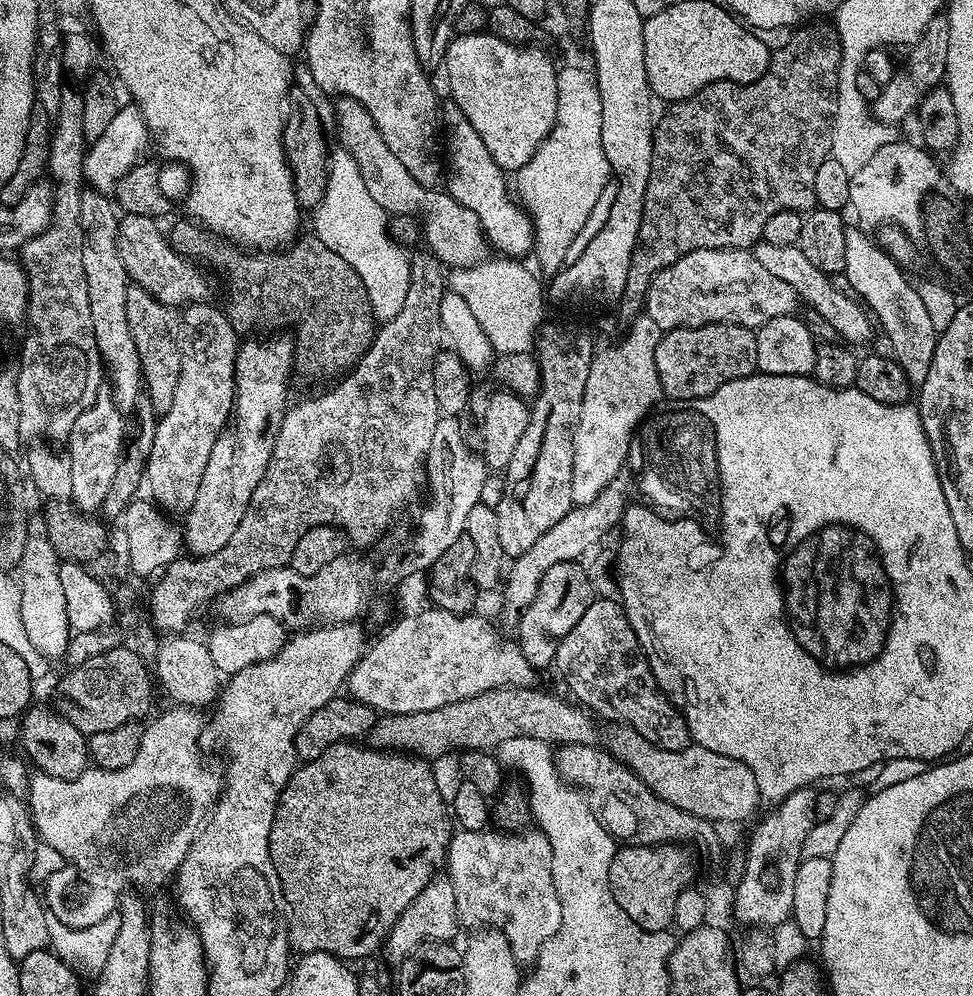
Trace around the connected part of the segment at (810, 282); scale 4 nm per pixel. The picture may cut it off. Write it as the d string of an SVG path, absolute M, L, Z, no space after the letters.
M761 239L752 245L750 251L768 273L776 275L781 282L794 286L797 297L803 303L805 300L811 311L818 313L830 326L834 326L845 345L857 346L856 344L864 344L871 338L873 317L866 311L863 303L845 289L836 287L822 270L818 270L818 266L814 266L814 262L810 262L810 258L806 258L806 254L802 254L800 247L773 246Z

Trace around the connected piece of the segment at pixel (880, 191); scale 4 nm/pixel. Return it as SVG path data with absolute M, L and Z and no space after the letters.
M899 138L893 144L882 146L874 158L852 176L848 203L851 211L856 211L855 219L865 229L876 230L893 224L913 238L921 235L924 202L935 189L932 187L942 180L942 168L936 165L937 157L933 153L916 144L907 144L904 138Z

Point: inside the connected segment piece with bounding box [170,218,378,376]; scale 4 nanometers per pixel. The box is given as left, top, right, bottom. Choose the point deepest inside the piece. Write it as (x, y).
(335, 328)

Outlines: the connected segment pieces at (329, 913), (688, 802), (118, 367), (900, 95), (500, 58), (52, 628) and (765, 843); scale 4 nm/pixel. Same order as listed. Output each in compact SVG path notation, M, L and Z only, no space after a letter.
M345 742L330 746L330 750L326 750L326 754L318 758L303 761L292 773L280 795L268 841L274 870L278 870L284 903L290 909L288 946L293 953L329 952L344 962L374 955L379 948L381 951L382 945L387 941L388 931L394 926L394 922L398 922L402 910L406 910L406 906L410 906L410 902L414 902L414 898L418 898L418 894L445 867L454 824L450 819L450 808L446 803L445 793L444 796L440 793L440 784L428 764L431 763L419 756L377 750L360 742Z
M616 722L613 725L606 744L613 760L621 760L639 780L654 790L654 794L658 794L658 798L666 798L670 806L678 806L678 810L686 810L703 820L721 820L724 824L732 824L735 820L751 821L757 815L756 807L762 804L758 782L754 782L754 774L742 762L699 746L689 746L681 752L662 750L646 742L646 738L629 724Z
M88 190L80 198L80 229L82 230L82 270L86 270L86 290L90 294L90 322L94 322L94 338L100 351L100 359L106 365L107 383L112 383L110 393L117 410L128 414L135 409L142 396L142 369L138 358L138 346L134 346L134 334L130 334L130 321L126 318L126 290L130 283L126 266L118 258L118 209L105 193Z
M941 14L926 26L920 41L911 45L908 56L908 76L897 74L891 82L883 85L877 100L871 101L872 116L884 124L903 125L908 115L915 113L920 107L920 98L930 89L937 87L946 76L946 54L950 54L950 26L947 15Z
M487 31L469 32L453 35L444 55L442 72L448 75L450 98L466 114L470 126L478 130L478 138L486 142L486 150L490 150L490 158L505 173L515 174L520 171L538 150L540 143L547 138L550 130L556 125L558 110L558 71L552 60L536 46L511 44Z
M29 519L26 546L18 565L18 583L21 590L21 620L26 637L34 650L47 658L63 657L68 651L70 629L66 618L66 598L62 594L62 578L56 551L44 535L44 521Z
M812 786L794 790L794 794L782 798L782 802L771 805L767 809L768 813L755 821L756 829L748 840L748 850L744 850L742 854L744 872L734 884L736 916L740 920L745 920L748 926L775 926L791 917L794 876L802 859L802 842L806 840L806 834L818 819L816 793L817 789Z

